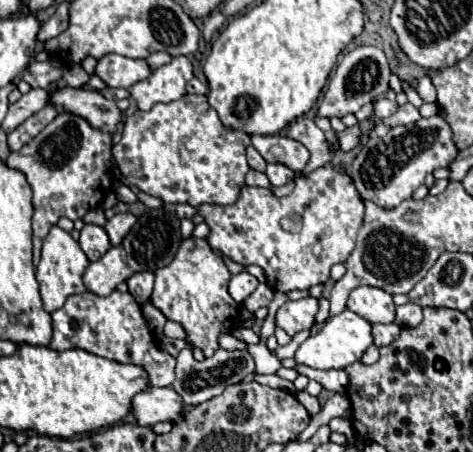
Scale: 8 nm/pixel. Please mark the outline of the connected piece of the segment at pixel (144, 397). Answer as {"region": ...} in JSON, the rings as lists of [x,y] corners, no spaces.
{"region":[[[148,387],[132,399],[132,415],[138,425],[156,425],[160,421],[180,421],[184,413],[184,403],[172,387],[154,389]]]}

